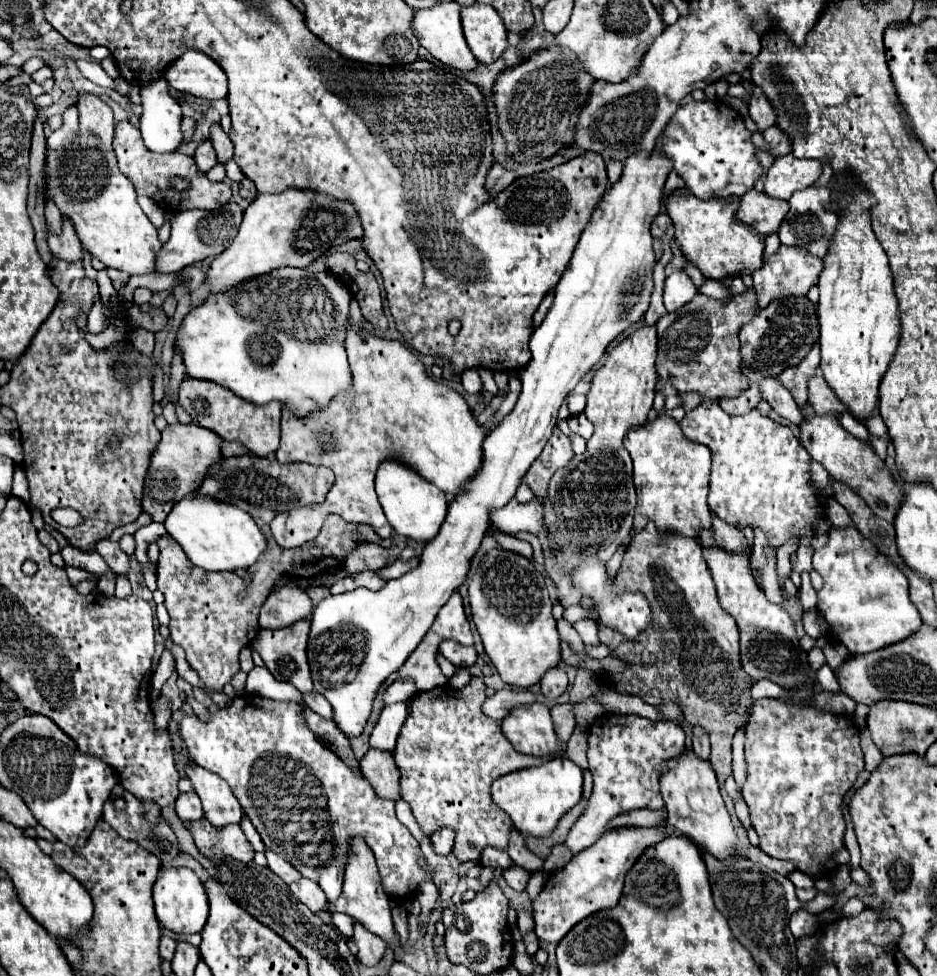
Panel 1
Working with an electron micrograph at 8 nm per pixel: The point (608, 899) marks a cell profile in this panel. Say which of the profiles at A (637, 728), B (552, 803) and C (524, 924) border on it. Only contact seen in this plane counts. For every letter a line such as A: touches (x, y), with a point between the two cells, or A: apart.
A: touches (594, 842)
B: apart
C: touches (534, 922)

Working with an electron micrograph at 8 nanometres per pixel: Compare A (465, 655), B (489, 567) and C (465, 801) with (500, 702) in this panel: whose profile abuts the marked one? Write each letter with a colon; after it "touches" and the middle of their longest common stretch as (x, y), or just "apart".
A: apart
B: touches (518, 687)
C: touches (487, 714)

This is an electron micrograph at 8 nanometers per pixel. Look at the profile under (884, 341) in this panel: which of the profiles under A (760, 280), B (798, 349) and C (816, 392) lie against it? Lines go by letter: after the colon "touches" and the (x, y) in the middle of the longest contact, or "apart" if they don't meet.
A: touches (821, 271)
B: touches (818, 323)
C: touches (834, 392)

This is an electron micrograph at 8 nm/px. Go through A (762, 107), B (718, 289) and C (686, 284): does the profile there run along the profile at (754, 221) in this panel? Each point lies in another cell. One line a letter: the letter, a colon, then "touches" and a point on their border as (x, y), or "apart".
A: apart
B: apart
C: apart

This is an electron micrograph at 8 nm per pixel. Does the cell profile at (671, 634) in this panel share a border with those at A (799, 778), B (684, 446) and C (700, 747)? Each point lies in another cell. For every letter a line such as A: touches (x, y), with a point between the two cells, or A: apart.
A: touches (749, 714)
B: touches (665, 530)
C: touches (708, 738)

